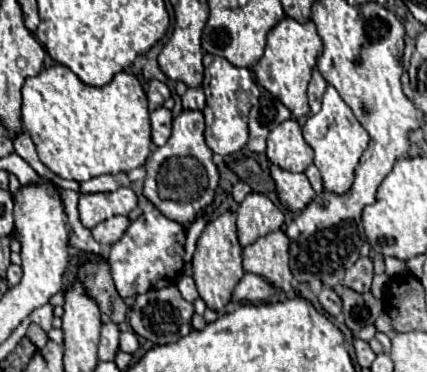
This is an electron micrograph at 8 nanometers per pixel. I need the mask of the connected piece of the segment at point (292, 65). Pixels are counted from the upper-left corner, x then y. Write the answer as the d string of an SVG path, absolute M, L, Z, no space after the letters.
M285 16L279 20L267 34L267 46L261 60L253 66L253 72L257 76L257 82L275 98L279 98L295 118L309 114L307 104L307 84L311 80L311 72L315 68L315 62L323 50L321 36L317 34L315 24L309 20L305 24Z

